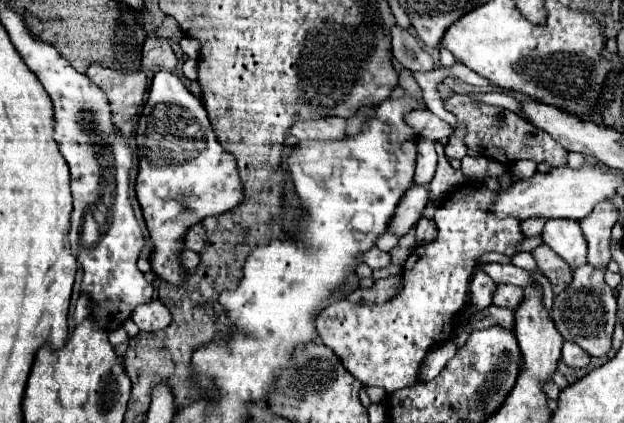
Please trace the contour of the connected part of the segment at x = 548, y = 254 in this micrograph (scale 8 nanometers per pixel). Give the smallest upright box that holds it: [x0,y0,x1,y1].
[531,245,573,297]

